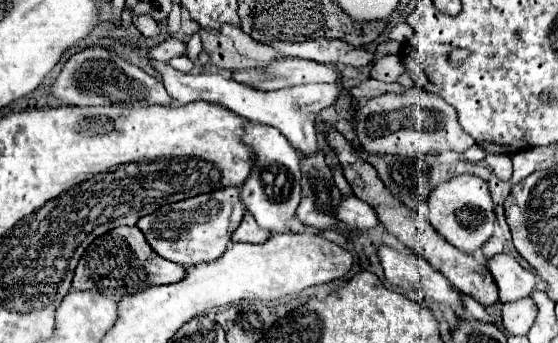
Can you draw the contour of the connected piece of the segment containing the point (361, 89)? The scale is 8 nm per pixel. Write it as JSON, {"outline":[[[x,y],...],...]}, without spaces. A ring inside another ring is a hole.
{"outline":[[[368,80],[368,82],[362,82],[360,86],[352,88],[352,96],[354,98],[374,98],[374,96],[380,96],[384,92],[396,92],[396,94],[400,94],[402,90],[404,90],[404,86],[398,84],[398,82]]]}

